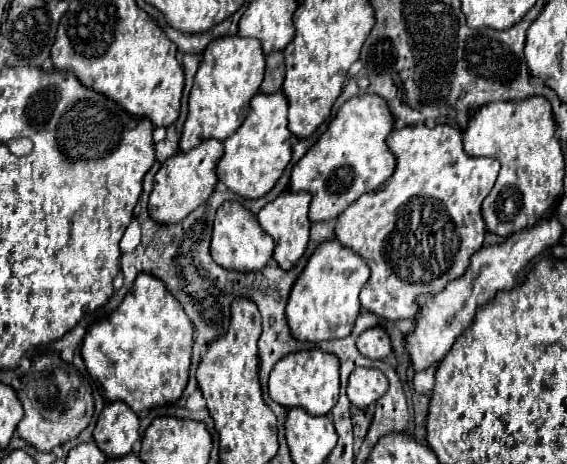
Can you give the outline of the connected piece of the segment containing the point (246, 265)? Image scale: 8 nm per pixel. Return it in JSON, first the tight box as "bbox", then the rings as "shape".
{"bbox":[210,201,274,271],"shape":[[[236,201],[224,203],[218,209],[214,219],[212,243],[210,243],[210,255],[218,265],[234,271],[260,271],[272,257],[272,251],[274,251],[274,241],[268,233],[264,233],[252,211],[244,209]]]}

